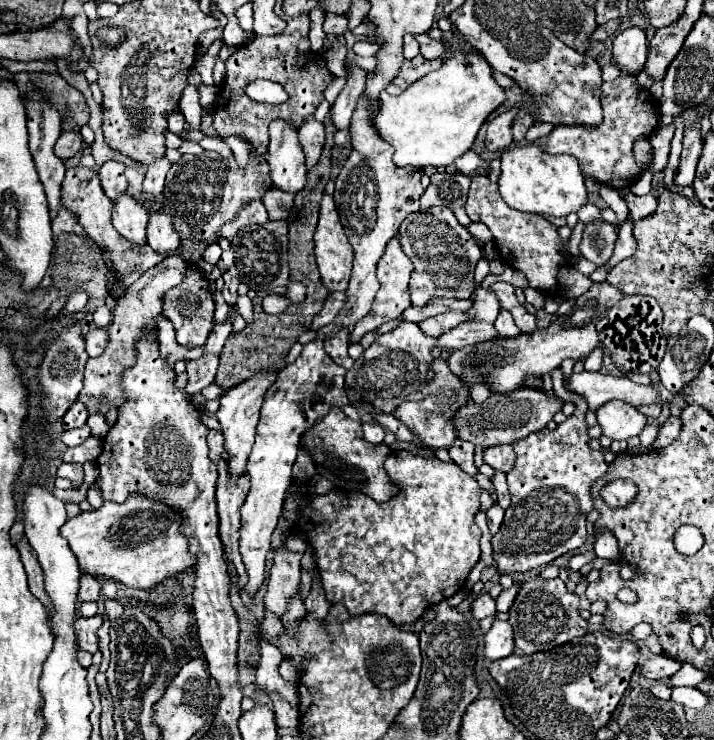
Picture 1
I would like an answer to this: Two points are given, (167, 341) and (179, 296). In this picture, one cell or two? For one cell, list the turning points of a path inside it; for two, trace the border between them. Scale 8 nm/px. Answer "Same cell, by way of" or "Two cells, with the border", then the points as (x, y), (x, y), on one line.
Two cells, with the border (162, 313), (165, 315), (165, 318), (170, 320), (170, 323), (173, 323), (177, 342), (182, 347), (189, 349), (204, 347)

